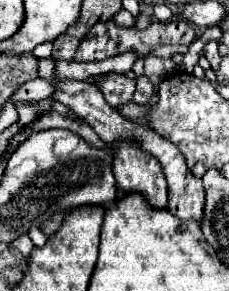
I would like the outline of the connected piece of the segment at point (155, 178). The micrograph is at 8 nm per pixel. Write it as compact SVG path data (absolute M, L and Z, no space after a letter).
M131 142L113 144L111 148L115 148L113 174L117 188L123 194L141 194L153 208L167 208L167 182L157 160Z

